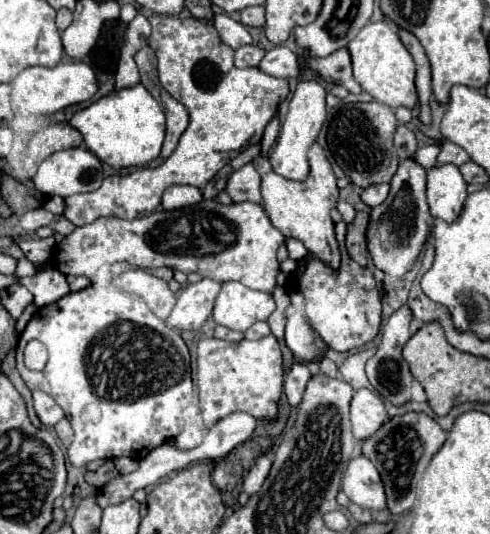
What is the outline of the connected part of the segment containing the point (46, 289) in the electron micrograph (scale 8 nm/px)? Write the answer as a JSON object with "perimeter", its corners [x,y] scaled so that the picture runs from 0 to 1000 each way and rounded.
{"perimeter":[[[88,502],[80,513],[63,521],[43,521],[39,524],[67,554],[71,554],[71,573],[96,573],[116,566],[124,554],[141,551],[141,532],[133,513],[116,509],[116,502]]]}

